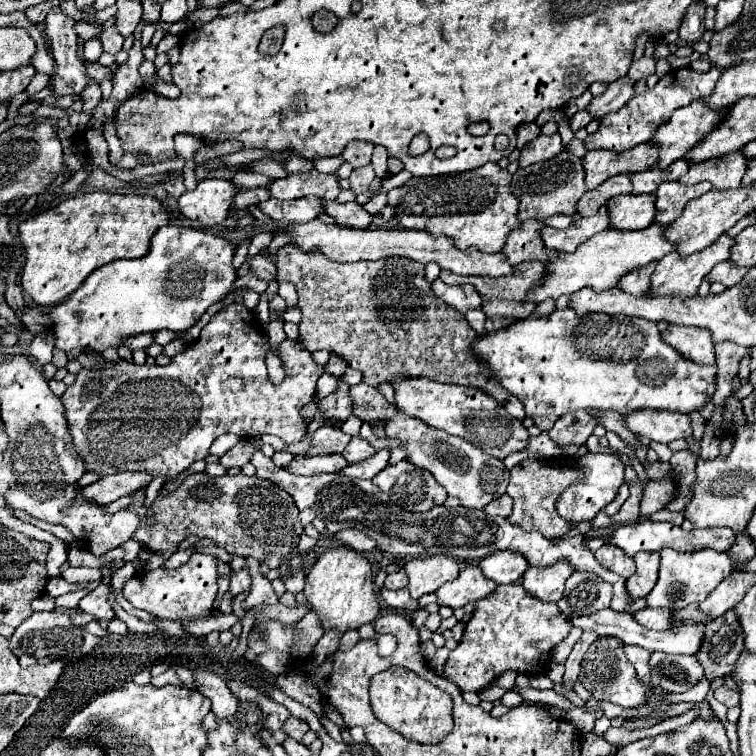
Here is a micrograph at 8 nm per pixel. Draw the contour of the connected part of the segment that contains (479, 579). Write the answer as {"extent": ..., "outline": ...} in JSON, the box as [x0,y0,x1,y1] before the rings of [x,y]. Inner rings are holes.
{"extent":[435,567,497,609],"outline":[[[465,567],[455,581],[443,583],[437,589],[435,595],[437,595],[437,603],[439,605],[457,609],[457,607],[463,607],[469,601],[483,599],[485,595],[493,593],[495,587],[497,585],[491,579],[485,579],[481,575],[479,567]]]}

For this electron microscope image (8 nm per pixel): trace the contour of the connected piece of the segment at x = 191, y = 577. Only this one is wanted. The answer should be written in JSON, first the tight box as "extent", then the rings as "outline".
{"extent":[123,553,219,621],"outline":[[[193,553],[187,563],[177,569],[159,567],[155,571],[141,571],[135,573],[123,585],[123,597],[135,607],[145,609],[157,619],[171,619],[171,621],[195,621],[207,617],[213,609],[213,601],[217,597],[219,573],[217,559],[205,553]]]}

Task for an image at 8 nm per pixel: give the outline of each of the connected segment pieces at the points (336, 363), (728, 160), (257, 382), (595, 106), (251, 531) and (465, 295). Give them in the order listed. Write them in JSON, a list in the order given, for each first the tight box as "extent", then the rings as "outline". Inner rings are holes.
[{"extent":[325,355,347,375],"outline":[[[331,355],[329,363],[325,365],[325,371],[333,373],[333,375],[343,375],[343,371],[347,369],[347,363],[339,357],[339,355]]]},{"extent":[681,151,749,189],"outline":[[[735,151],[733,155],[725,157],[713,157],[691,165],[685,177],[681,177],[681,183],[695,185],[699,181],[709,181],[715,189],[733,189],[741,185],[741,179],[747,171],[747,163],[749,159],[743,155],[743,151]]]},{"extent":[61,303,323,481],"outline":[[[231,303],[229,307],[217,311],[217,313],[211,317],[211,321],[201,329],[201,337],[199,337],[195,343],[191,343],[185,351],[173,355],[171,361],[169,361],[167,365],[163,365],[163,367],[159,367],[159,365],[147,365],[147,363],[137,365],[137,363],[127,361],[127,359],[119,359],[117,363],[103,361],[103,367],[101,367],[101,369],[87,369],[87,367],[83,367],[83,369],[77,373],[75,383],[69,385],[67,391],[63,393],[61,401],[63,401],[65,411],[67,411],[67,421],[69,421],[69,427],[71,427],[73,443],[75,443],[75,447],[77,447],[77,453],[85,459],[87,471],[95,471],[95,473],[99,473],[99,475],[107,475],[107,473],[115,473],[115,471],[145,471],[145,473],[151,473],[151,475],[155,475],[155,477],[157,477],[157,475],[167,475],[165,479],[169,481],[169,479],[173,479],[177,473],[181,473],[183,469],[187,469],[193,461],[205,459],[205,457],[209,455],[209,447],[211,447],[213,439],[219,437],[219,435],[223,435],[223,433],[233,433],[233,435],[243,437],[243,439],[247,439],[247,437],[259,437],[259,435],[265,435],[265,433],[273,433],[273,435],[279,435],[287,445],[289,445],[289,443],[295,443],[295,441],[299,441],[299,439],[303,439],[305,429],[307,429],[307,423],[305,423],[305,419],[299,415],[299,409],[301,409],[303,405],[307,405],[307,403],[313,399],[313,395],[315,395],[315,383],[317,383],[317,379],[321,377],[323,367],[319,367],[319,365],[313,361],[311,353],[309,353],[303,345],[297,345],[295,341],[285,341],[285,343],[281,343],[281,359],[283,359],[283,363],[285,363],[285,373],[287,373],[287,377],[285,377],[285,381],[283,381],[281,385],[271,385],[271,381],[269,381],[269,377],[267,377],[267,367],[265,367],[265,353],[267,353],[267,351],[269,351],[269,341],[267,341],[265,331],[255,325],[255,315],[253,315],[245,305],[241,305],[241,303]],[[91,377],[103,377],[103,379],[105,379],[105,391],[101,391],[97,397],[86,400],[85,403],[81,403],[83,383],[85,383],[87,379],[91,379]]]},{"extent":[587,79,633,119],"outline":[[[617,79],[617,83],[607,85],[607,91],[599,97],[593,97],[593,101],[589,103],[587,111],[595,117],[601,119],[607,113],[619,111],[633,95],[633,81],[631,79]]]},{"extent":[128,473,303,569],"outline":[[[205,473],[189,475],[177,491],[159,493],[152,504],[154,521],[151,526],[147,524],[148,512],[143,506],[145,489],[131,495],[133,500],[128,509],[135,511],[140,518],[139,529],[135,531],[133,539],[165,557],[171,557],[177,551],[177,545],[187,535],[195,533],[201,539],[209,537],[217,541],[219,547],[225,547],[233,555],[255,557],[257,561],[267,563],[271,569],[275,569],[297,549],[299,535],[303,533],[293,497],[275,483],[257,479],[256,476],[226,474],[223,477],[209,477]]]},{"extent":[431,277,483,313],"outline":[[[437,277],[431,283],[431,287],[439,299],[443,299],[445,303],[449,303],[451,307],[455,307],[461,313],[467,313],[469,309],[477,309],[483,303],[481,295],[475,291],[473,285],[445,285]]]}]

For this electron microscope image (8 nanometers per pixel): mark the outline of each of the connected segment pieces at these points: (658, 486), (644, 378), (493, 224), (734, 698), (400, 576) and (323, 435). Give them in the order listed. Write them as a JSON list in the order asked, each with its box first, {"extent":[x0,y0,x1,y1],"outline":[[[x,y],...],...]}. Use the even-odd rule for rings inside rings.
[{"extent":[641,478,676,517],"outline":[[[670,478],[649,480],[643,489],[643,499],[641,499],[641,515],[649,517],[651,513],[659,511],[667,503],[673,500],[673,494],[676,489],[675,483]]]},{"extent":[471,307,715,431],"outline":[[[565,307],[555,309],[547,317],[531,315],[527,319],[513,321],[509,327],[495,333],[479,335],[471,349],[477,355],[479,365],[491,373],[491,379],[523,403],[527,417],[531,417],[541,431],[549,431],[561,415],[587,407],[611,409],[623,415],[635,409],[669,409],[689,413],[701,409],[707,397],[715,391],[715,365],[705,367],[685,361],[685,357],[665,345],[653,321],[639,317],[611,317],[605,313],[587,313],[577,317],[575,309]]]},{"extent":[387,163,519,253],"outline":[[[497,163],[439,177],[411,177],[403,187],[387,193],[389,203],[395,207],[399,225],[403,229],[423,229],[433,235],[447,235],[455,239],[459,249],[477,247],[485,253],[499,253],[511,231],[519,229],[517,205],[519,201],[511,193],[511,175]]]},{"extent":[715,687,739,707],"outline":[[[717,687],[717,689],[715,689],[715,699],[721,701],[723,705],[727,705],[727,707],[735,707],[735,705],[739,703],[737,691],[727,689],[727,687]]]},{"extent":[383,571,407,589],"outline":[[[399,571],[399,573],[387,575],[383,587],[387,587],[387,589],[403,589],[405,585],[407,585],[407,575],[405,575],[405,571]]]},{"extent":[309,427,351,455],"outline":[[[319,427],[313,433],[313,447],[309,449],[309,455],[331,455],[331,453],[343,453],[349,445],[351,437],[345,435],[341,429],[335,427]]]}]

